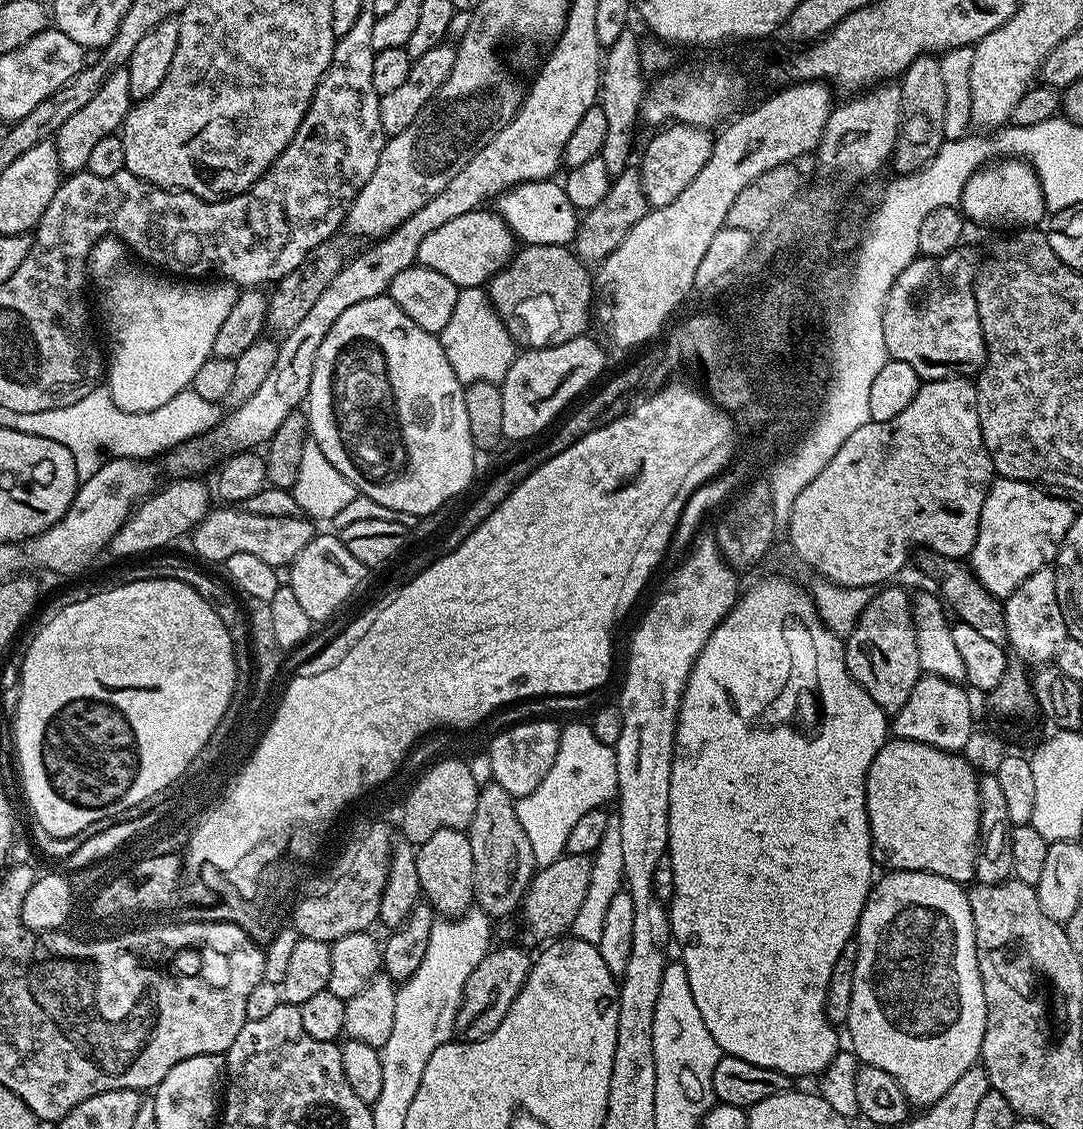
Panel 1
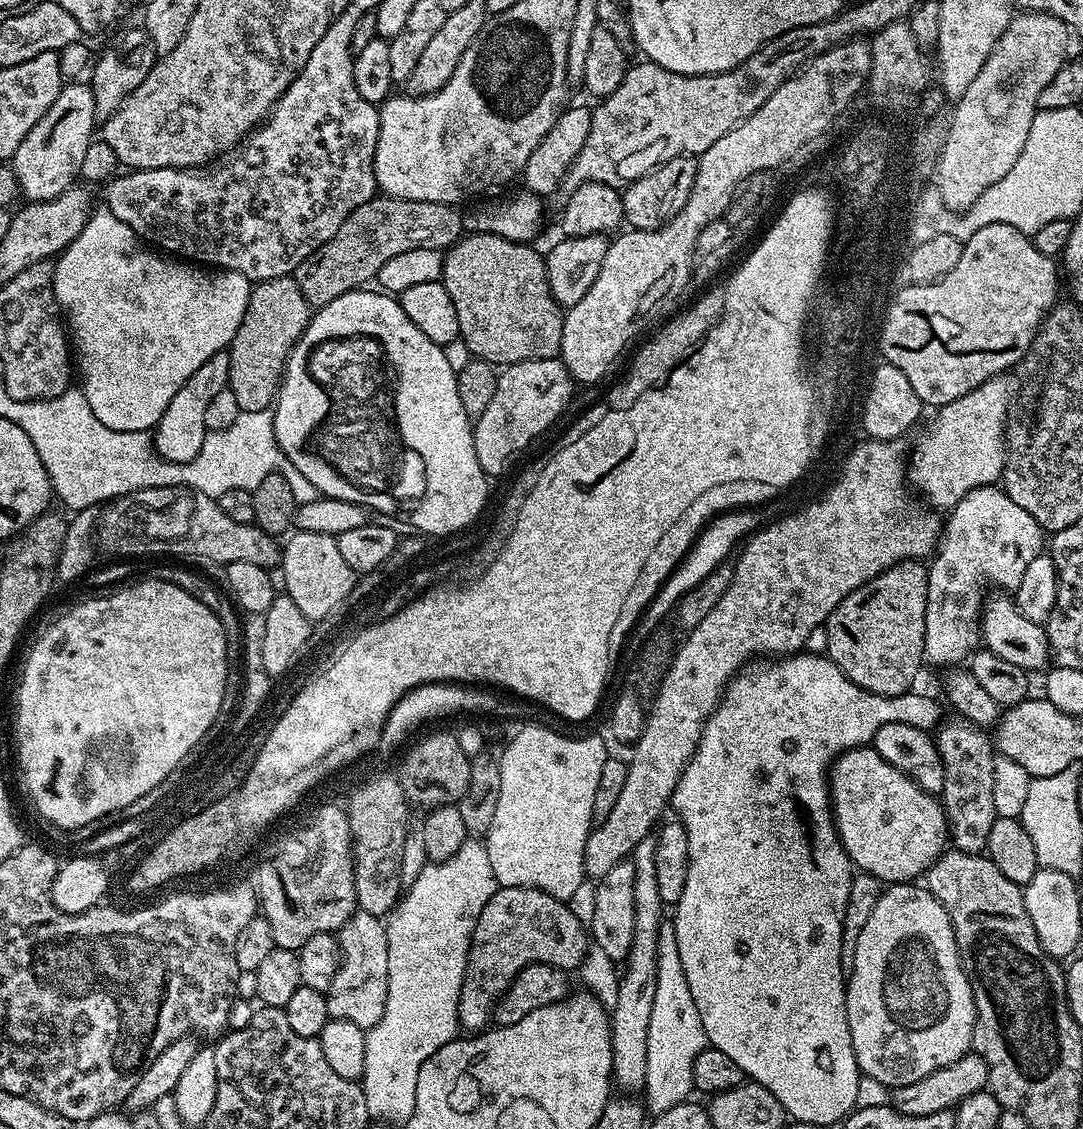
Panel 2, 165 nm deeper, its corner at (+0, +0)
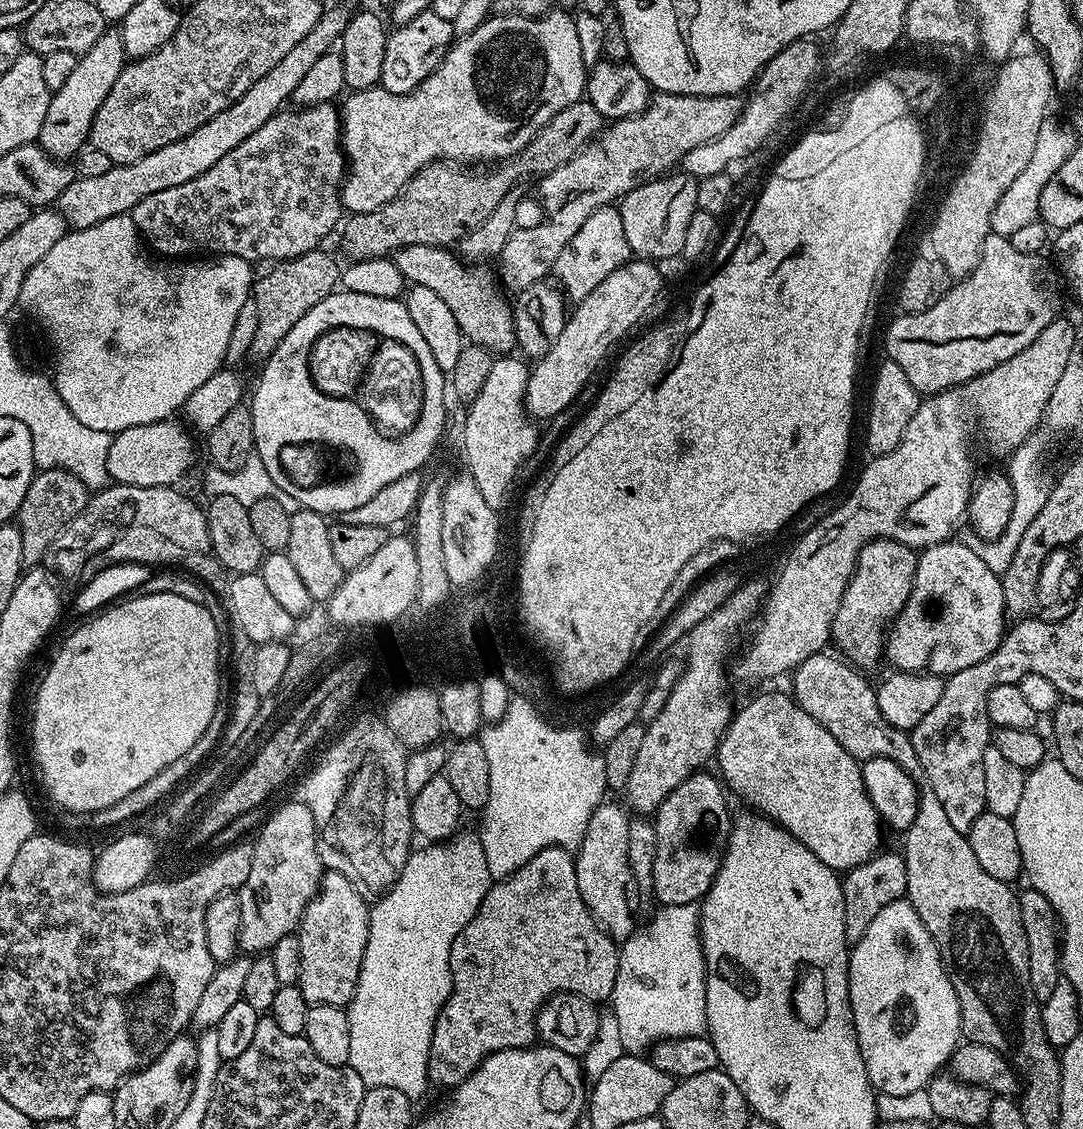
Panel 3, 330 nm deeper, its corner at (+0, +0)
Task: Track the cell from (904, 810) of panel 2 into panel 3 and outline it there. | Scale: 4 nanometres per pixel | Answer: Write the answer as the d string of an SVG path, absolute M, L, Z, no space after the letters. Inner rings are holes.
M787 691L784 692L764 692L733 715L724 737L720 739L719 775L723 783L731 791L733 788L748 806L775 820L790 835L801 840L819 860L826 862L826 866L838 874L849 872L854 866L862 866L862 862L875 856L881 847L882 821L866 794L861 761L838 746L838 738L834 738L822 722L810 718L810 714L806 714L806 710L802 710L802 706Z

